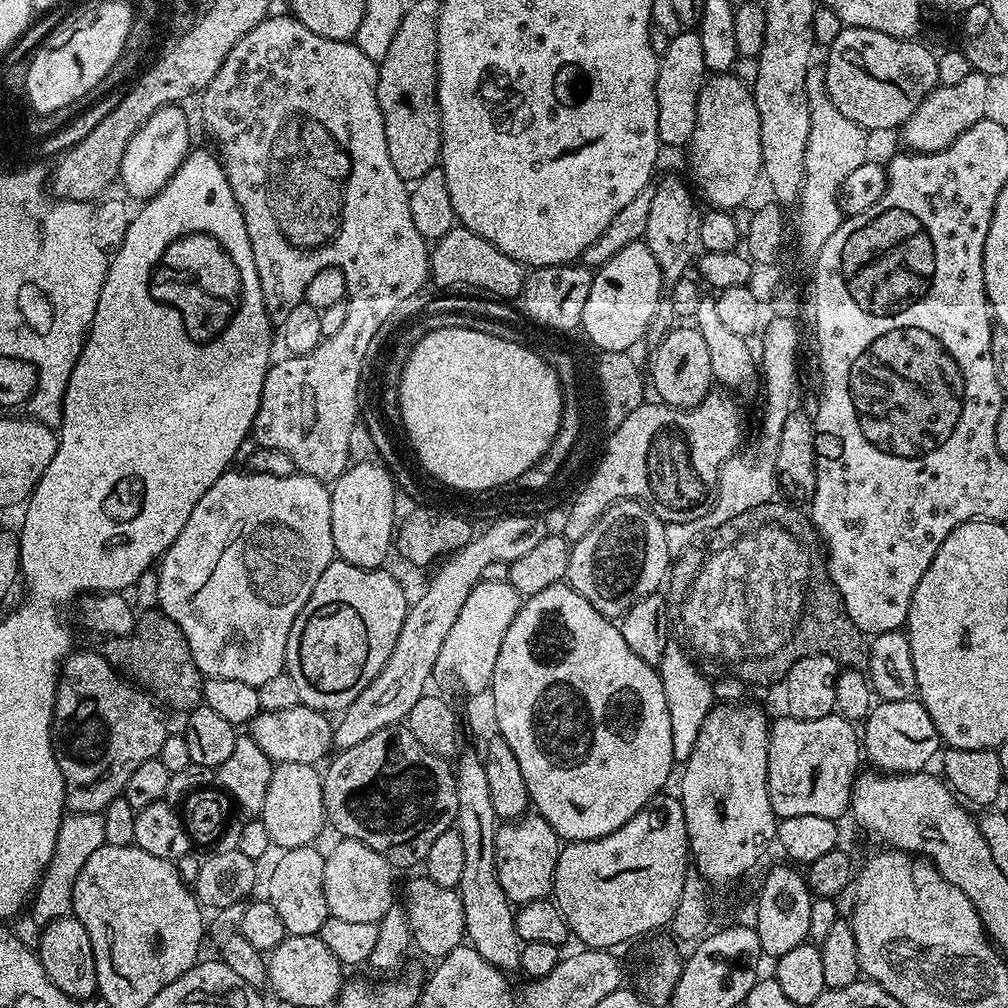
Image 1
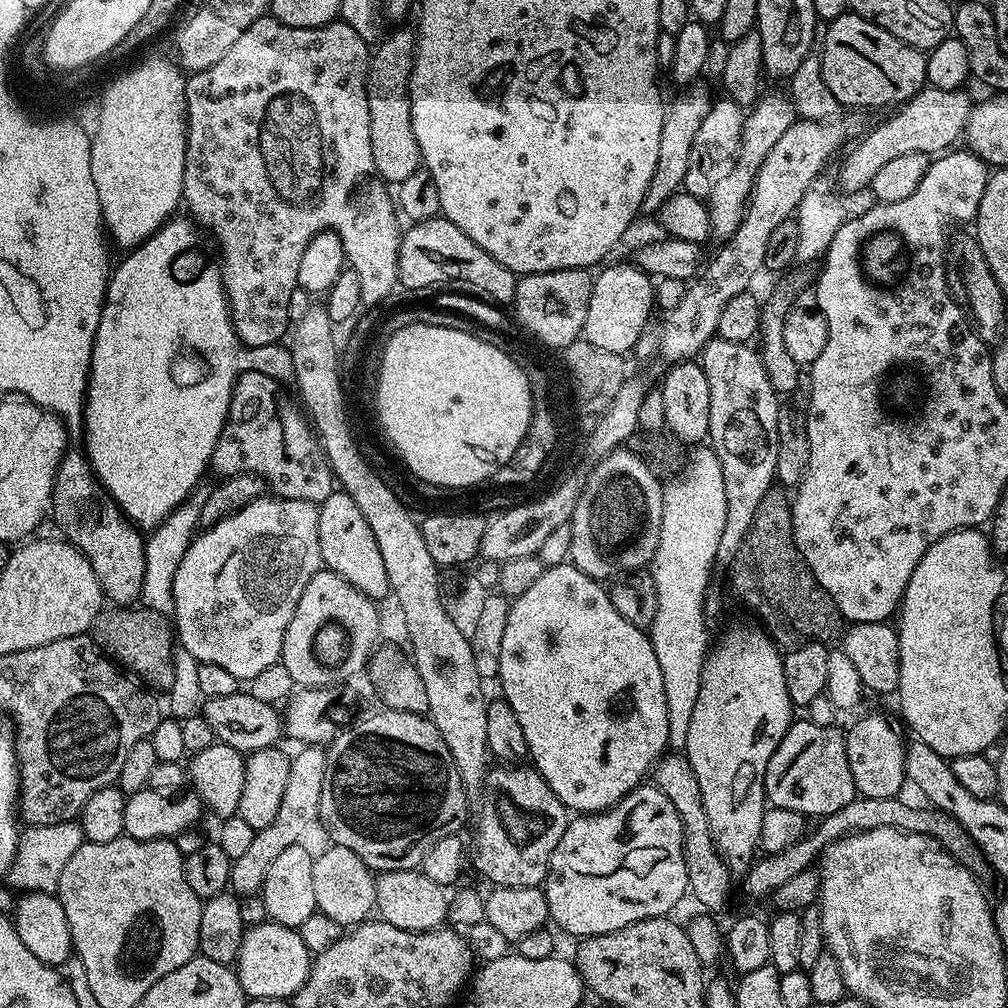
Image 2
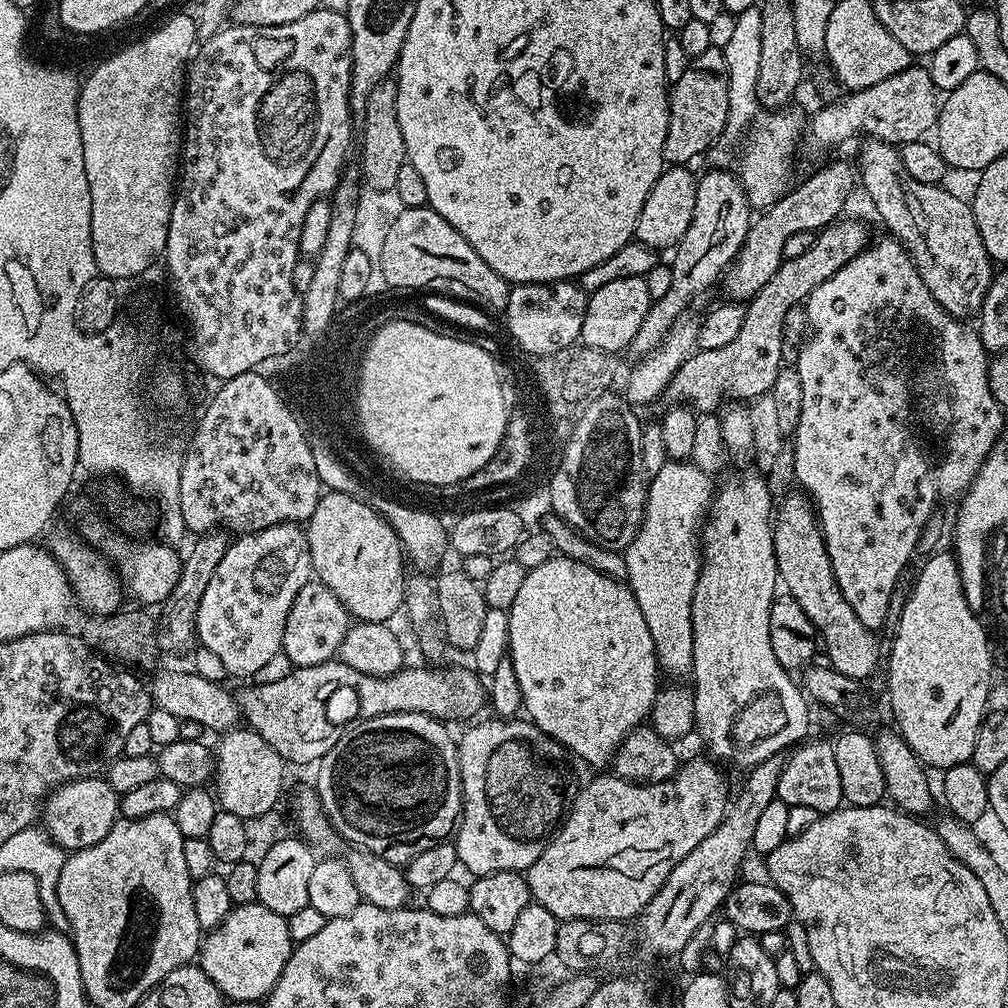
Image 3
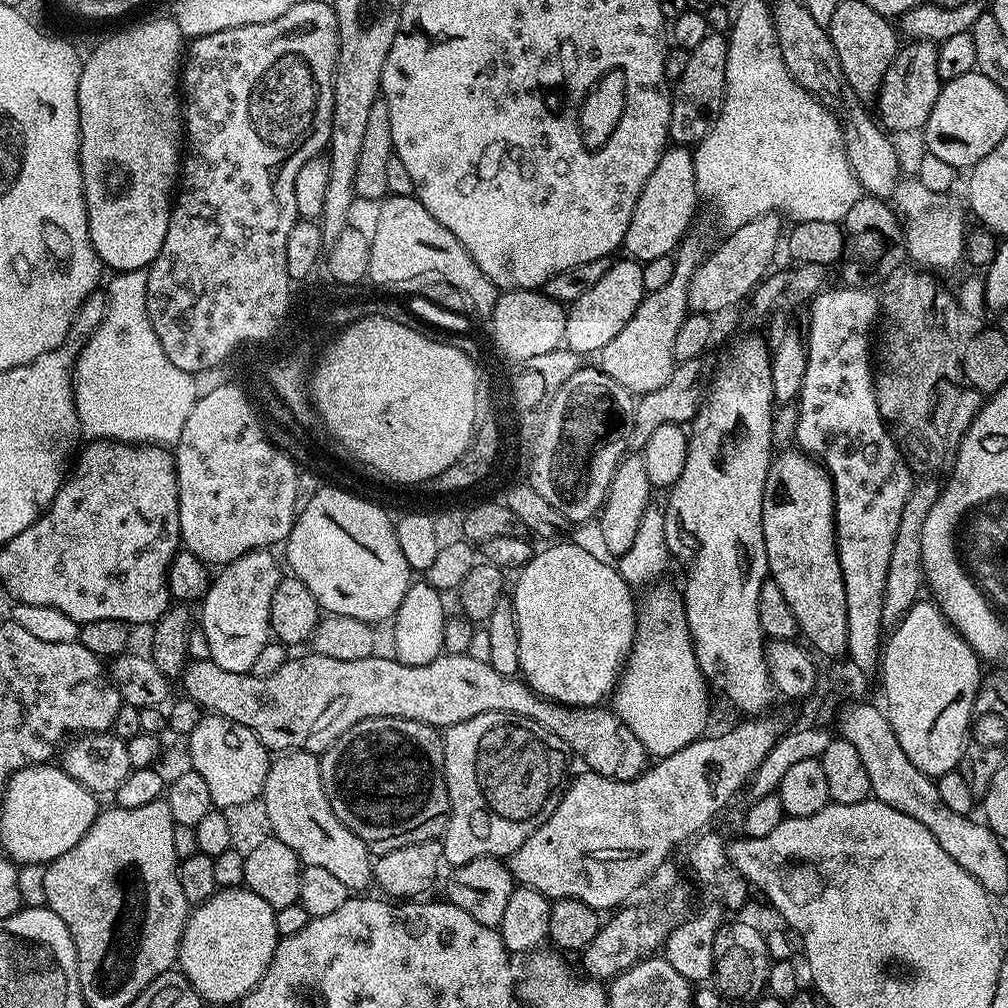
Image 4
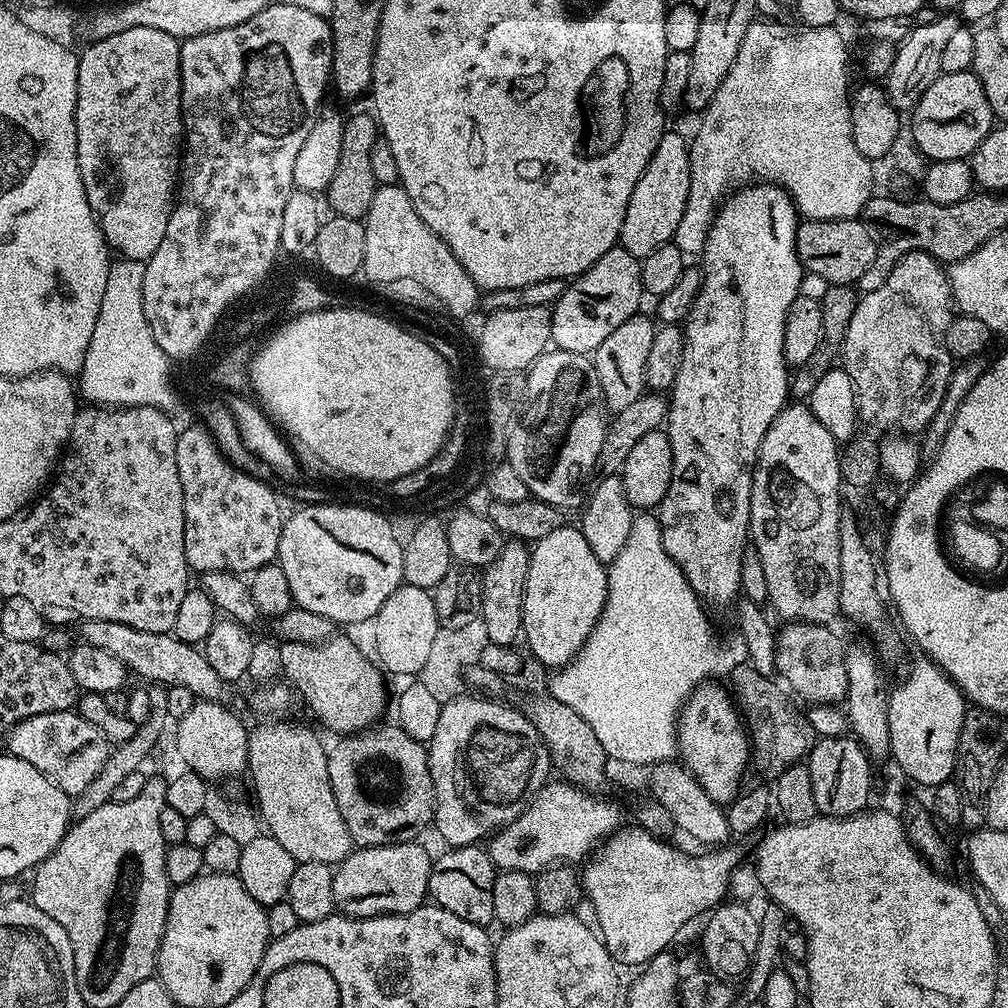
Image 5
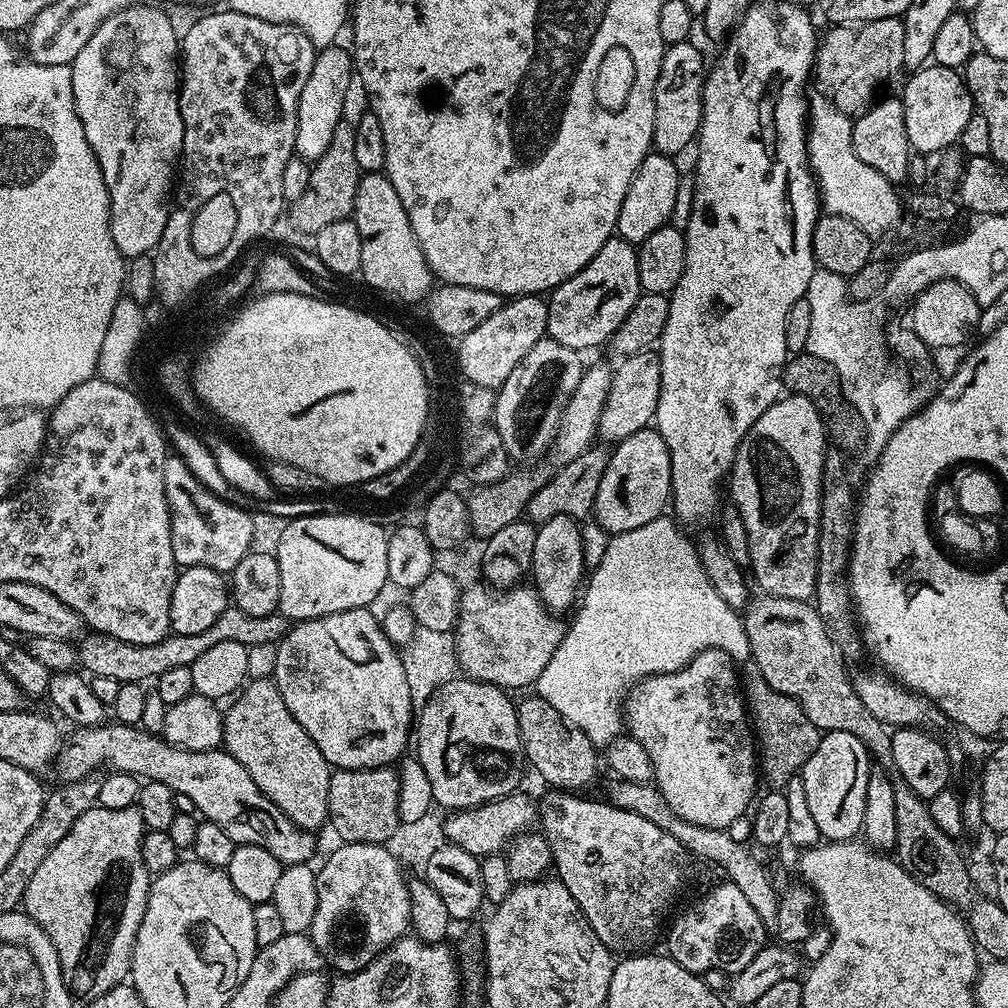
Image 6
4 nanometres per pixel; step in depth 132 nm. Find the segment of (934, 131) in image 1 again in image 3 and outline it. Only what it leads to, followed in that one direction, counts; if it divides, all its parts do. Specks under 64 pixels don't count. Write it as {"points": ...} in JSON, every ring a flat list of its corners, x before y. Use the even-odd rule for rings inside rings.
{"points":[[836,160,825,168,820,168,809,180,804,180,800,185,784,193,780,199,772,203,772,207,761,211,748,226,748,236,736,259,728,265,722,276,722,285,729,301,747,302,774,278,784,260,784,247,786,238,790,234,803,232,815,233,823,230,841,215,844,203,852,192,852,187,857,187,858,172,844,160]]}

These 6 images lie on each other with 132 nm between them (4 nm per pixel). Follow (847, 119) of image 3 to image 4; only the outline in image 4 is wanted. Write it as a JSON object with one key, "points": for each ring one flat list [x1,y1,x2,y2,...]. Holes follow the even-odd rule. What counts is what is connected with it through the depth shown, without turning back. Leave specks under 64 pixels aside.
{"points":[[931,40,908,42,897,51,890,70,886,70,886,78,880,87,878,120,889,133,919,133,930,118,930,110,934,110,934,102,938,102,938,94,942,81,938,74,938,47]]}

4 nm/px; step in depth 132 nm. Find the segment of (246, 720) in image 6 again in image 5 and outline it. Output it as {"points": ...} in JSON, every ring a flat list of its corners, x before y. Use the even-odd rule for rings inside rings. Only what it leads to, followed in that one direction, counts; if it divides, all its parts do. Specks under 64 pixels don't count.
{"points":[[264,722,261,728,252,728,248,733,248,766,247,775,252,775,252,788,256,791,255,807,258,809,259,818,267,835,273,836,283,848,296,859,297,864,306,862,322,862,329,866,338,866,354,850,350,830,346,830,346,822,342,822,342,810,338,810,338,802,334,802,334,790,330,786,330,770,328,769,328,753,325,745,320,745,320,740,308,728,300,724,280,724,284,722]]}

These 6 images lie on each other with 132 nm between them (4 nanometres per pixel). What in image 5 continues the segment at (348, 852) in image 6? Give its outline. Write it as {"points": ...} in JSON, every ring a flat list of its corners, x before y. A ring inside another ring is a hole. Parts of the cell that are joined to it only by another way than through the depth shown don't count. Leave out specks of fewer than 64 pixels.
{"points":[[417,842,383,844,377,848,356,848,334,872,334,898,337,909,346,916,389,916,391,912,409,912,421,907,428,896,432,862]]}

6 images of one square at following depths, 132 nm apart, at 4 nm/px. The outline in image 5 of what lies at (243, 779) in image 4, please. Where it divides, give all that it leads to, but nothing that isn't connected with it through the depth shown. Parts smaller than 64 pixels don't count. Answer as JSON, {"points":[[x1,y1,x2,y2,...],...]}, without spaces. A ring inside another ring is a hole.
{"points":[[197,700,196,704,175,725,175,755,184,759,185,769,198,773,209,782,219,776,236,776,248,766,249,729,224,705,214,700]]}

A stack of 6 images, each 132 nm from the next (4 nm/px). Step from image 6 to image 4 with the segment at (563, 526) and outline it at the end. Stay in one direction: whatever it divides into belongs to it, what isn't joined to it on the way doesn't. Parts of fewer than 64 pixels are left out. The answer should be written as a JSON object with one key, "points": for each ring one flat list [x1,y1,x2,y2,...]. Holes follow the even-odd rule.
{"points":[[556,542,551,546,535,553,532,559,519,569,516,580,516,589,510,593,512,609,516,612,516,625,518,626,518,658,520,659,519,675,528,687,533,688,539,696,546,700,553,700,556,704,566,704,570,708,591,708,605,703,604,699,611,697,615,693,616,685,620,678,620,673,624,670,624,661,629,652,632,651,632,642,636,638,636,617,638,615,638,604,632,601,633,589,624,580,619,569,612,564,608,565,607,559,599,560,592,552,587,552,580,544,564,544]]}

